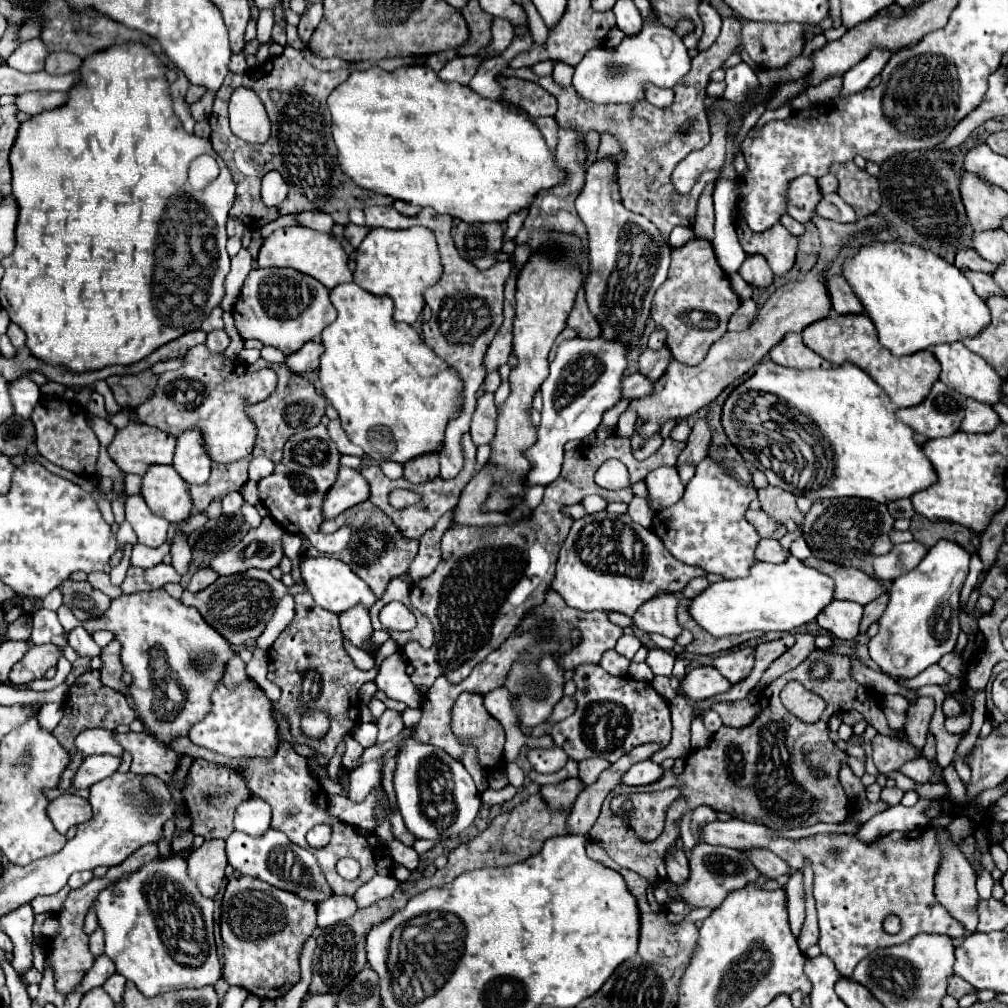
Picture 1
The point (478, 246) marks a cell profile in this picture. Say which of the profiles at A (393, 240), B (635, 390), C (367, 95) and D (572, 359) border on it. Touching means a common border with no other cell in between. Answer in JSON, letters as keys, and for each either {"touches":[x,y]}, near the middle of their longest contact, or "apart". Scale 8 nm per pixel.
{"A":"apart","B":"apart","C":{"touches":[481,222]},"D":"apart"}

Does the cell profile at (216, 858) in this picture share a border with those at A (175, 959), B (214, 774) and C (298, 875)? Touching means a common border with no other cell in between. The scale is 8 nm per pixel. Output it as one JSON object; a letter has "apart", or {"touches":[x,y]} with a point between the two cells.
{"A":{"touches":[195,882]},"B":{"touches":[214,839]},"C":{"touches":[225,852]}}

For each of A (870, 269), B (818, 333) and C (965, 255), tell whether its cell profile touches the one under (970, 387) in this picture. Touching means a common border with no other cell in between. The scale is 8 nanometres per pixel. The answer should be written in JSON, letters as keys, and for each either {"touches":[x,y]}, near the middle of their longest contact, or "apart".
{"A":{"touches":[945,342]},"B":{"touches":[938,362]},"C":"apart"}

